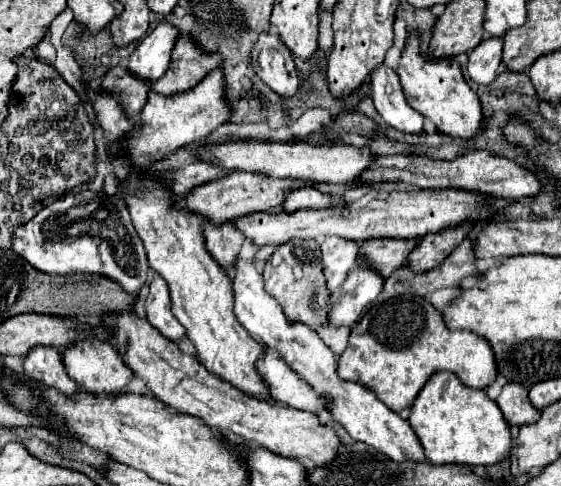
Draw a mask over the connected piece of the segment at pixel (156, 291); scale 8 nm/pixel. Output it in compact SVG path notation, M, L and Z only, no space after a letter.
M154 274L150 280L150 292L146 296L146 320L172 342L184 338L184 328L170 310L170 292L162 276Z

